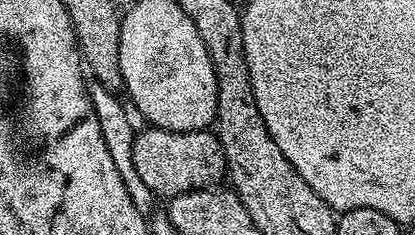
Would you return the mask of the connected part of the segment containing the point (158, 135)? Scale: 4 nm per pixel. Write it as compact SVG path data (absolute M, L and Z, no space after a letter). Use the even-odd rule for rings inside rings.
M146 126L136 133L132 147L139 179L157 198L172 198L179 194L197 192L201 188L213 188L227 176L223 146L212 131L172 132L162 128Z

